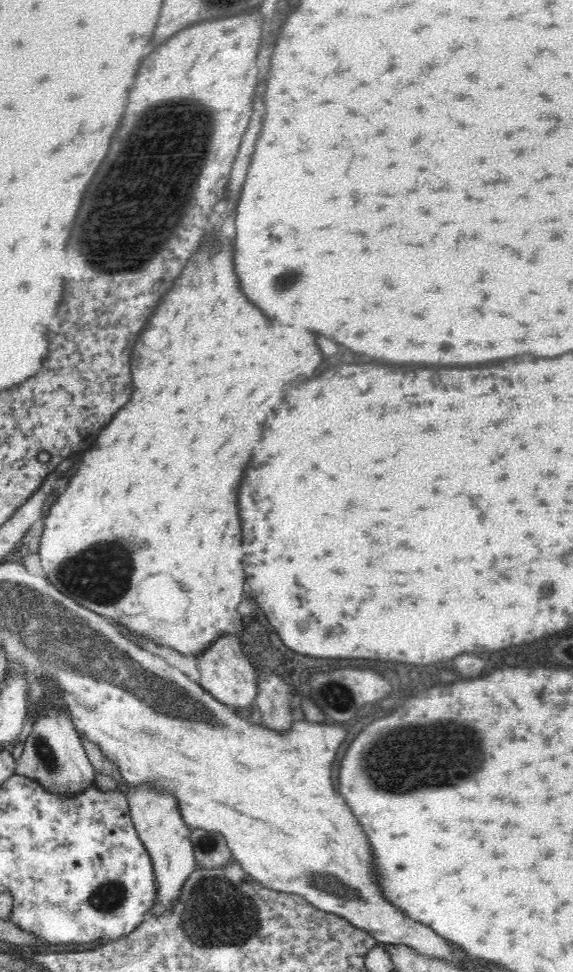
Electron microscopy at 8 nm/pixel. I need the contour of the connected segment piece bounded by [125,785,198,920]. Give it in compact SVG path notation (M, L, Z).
M148 785L130 786L125 790L125 794L131 820L152 859L152 869L154 869L154 877L156 877L158 900L152 906L153 910L145 917L145 920L148 920L172 910L173 904L180 896L183 884L198 868L191 842L192 828L184 823L183 817L180 815L179 801L174 794L157 792Z

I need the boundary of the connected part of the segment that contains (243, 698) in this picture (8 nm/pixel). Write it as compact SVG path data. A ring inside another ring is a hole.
M236 634L220 635L206 650L196 655L197 667L201 674L199 685L220 702L235 707L239 713L248 716L249 709L258 694L258 671L244 655L240 639Z

